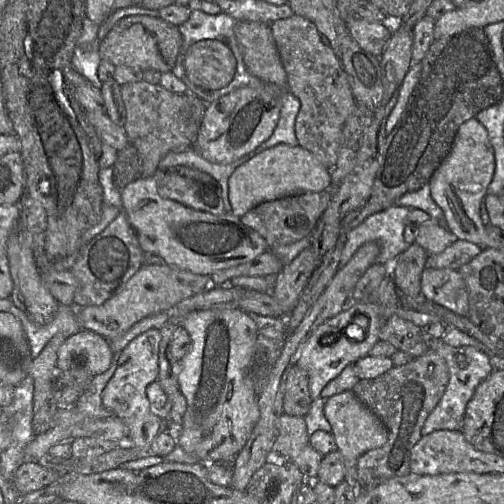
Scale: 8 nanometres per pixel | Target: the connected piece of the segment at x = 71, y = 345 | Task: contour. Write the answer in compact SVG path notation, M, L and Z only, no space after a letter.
M81 330L59 347L56 367L65 385L75 382L73 379L82 384L83 380L105 372L112 359L108 340L92 331Z

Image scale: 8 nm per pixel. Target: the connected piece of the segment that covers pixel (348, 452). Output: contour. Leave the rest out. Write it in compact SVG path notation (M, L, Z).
M352 390L327 398L324 414L331 426L336 449L343 456L345 481L356 487L358 458L370 450L384 446L388 440L388 430L382 420L358 400Z

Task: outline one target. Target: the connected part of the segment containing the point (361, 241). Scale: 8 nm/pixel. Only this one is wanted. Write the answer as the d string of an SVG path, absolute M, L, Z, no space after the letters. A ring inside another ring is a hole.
M391 206L367 217L351 230L341 253L339 269L367 242L377 242L380 245L376 263L391 265L409 246L404 240L403 232L405 219L412 209L416 208Z

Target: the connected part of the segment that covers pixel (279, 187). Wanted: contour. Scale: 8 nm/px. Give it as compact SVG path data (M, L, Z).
M278 144L235 169L228 181L228 198L232 214L240 218L263 202L330 188L331 169L326 168L314 154L300 146Z

